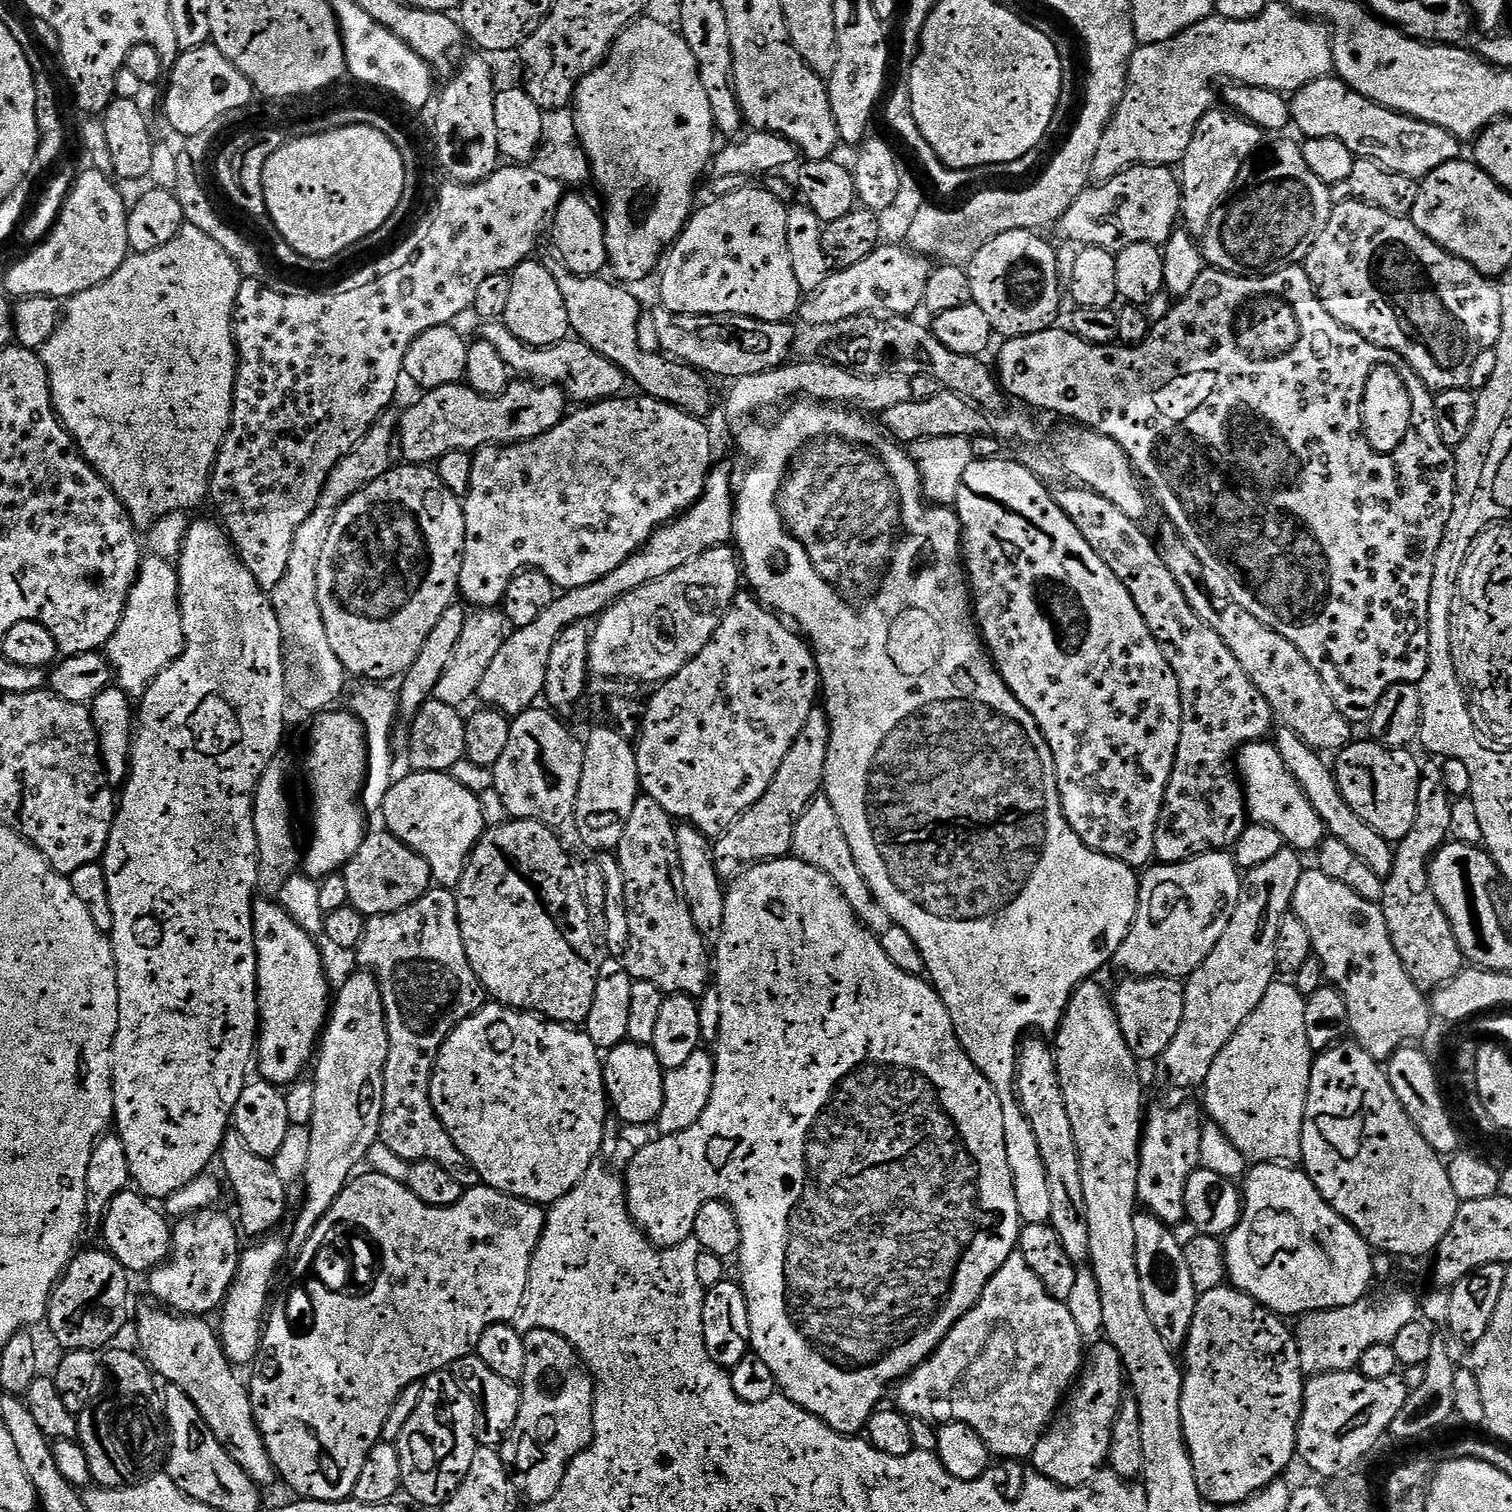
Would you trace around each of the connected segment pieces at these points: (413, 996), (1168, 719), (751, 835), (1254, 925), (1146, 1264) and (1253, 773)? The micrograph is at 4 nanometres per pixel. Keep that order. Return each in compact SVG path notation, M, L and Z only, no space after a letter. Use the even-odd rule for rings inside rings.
M432 886L415 902L397 912L371 917L362 944L376 952L384 952L380 956L378 979L380 996L384 999L384 1023L388 1025L388 1057L384 1063L384 1105L380 1110L379 1143L409 1162L429 1160L449 1170L465 1167L464 1154L454 1144L454 1138L450 1138L446 1126L442 1126L428 1093L432 1065L444 1037L460 1021L482 1007L480 979L466 958L466 946L462 942L455 891Z
M972 458L962 474L960 488L954 501L954 511L960 517L960 542L962 545L962 563L970 589L970 599L974 605L974 620L982 637L982 643L997 672L1006 682L1006 686L1026 706L1026 710L1034 718L1040 733L1052 751L1056 785L1060 795L1060 805L1068 825L1082 838L1086 846L1098 850L1107 856L1113 856L1124 864L1144 866L1153 859L1152 839L1156 829L1156 819L1160 813L1160 804L1164 801L1164 787L1168 784L1172 763L1176 757L1176 747L1180 737L1180 691L1178 678L1174 670L1166 662L1154 634L1150 634L1150 626L1138 614L1134 600L1126 586L1090 550L1090 542L1078 534L1078 526L1070 522L1070 518L1056 505L1055 495L1043 479L1035 476L1024 465L1013 458L1006 460L978 460Z
M820 706L813 707L798 738L794 738L790 750L786 750L786 758L782 758L782 766L778 766L766 794L762 794L762 798L758 798L754 806L750 806L737 820L732 821L727 829L720 848L718 844L721 857L724 855L728 860L763 862L789 855L788 848L793 847L792 835L796 829L796 819L824 787L828 726L827 711Z
M1281 846L1270 858L1261 864L1247 869L1243 873L1244 885L1240 888L1240 897L1214 943L1208 949L1208 956L1200 965L1189 972L1183 981L1184 1009L1182 1022L1178 1026L1178 1034L1174 1034L1174 1042L1164 1053L1168 1056L1168 1064L1172 1064L1172 1072L1184 1072L1180 1064L1184 1064L1184 1056L1216 1056L1226 1046L1235 1031L1242 1026L1248 1015L1260 1007L1262 998L1268 993L1268 988L1274 982L1272 972L1277 971L1274 958L1274 942L1278 942L1278 922L1282 914L1289 912L1292 906L1294 886L1302 871L1300 865L1301 853L1292 846Z
M1153 1219L1152 1224L1136 1225L1136 1265L1138 1278L1144 1287L1144 1301L1155 1317L1156 1329L1164 1339L1175 1342L1183 1337L1192 1326L1192 1315L1196 1312L1197 1289L1193 1288L1190 1266L1184 1264L1184 1250L1181 1241L1172 1240L1173 1229Z
M1251 742L1245 744L1238 752L1238 764L1240 760L1240 772L1244 775L1243 783L1246 785L1247 795L1250 797L1250 812L1257 821L1268 824L1271 828L1280 831L1281 837L1288 838L1292 832L1292 820L1300 824L1321 823L1320 816L1310 806L1304 792L1292 775L1286 770L1282 758L1272 742ZM1248 783L1248 788L1247 784ZM1253 804L1253 808L1252 808Z

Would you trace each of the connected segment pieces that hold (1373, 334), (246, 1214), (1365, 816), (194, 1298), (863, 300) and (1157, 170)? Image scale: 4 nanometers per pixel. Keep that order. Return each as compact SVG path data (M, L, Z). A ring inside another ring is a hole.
M1347 199L1334 205L1325 220L1323 217L1318 231L1307 245L1302 270L1308 275L1316 297L1337 322L1362 334L1371 344L1379 344L1389 353L1405 351L1409 366L1431 390L1468 388L1474 358L1482 349L1495 349L1500 337L1502 294L1499 283L1481 274L1470 266L1470 262L1447 252L1441 244L1435 244L1412 224L1407 215L1387 212L1365 200ZM1408 336L1421 336L1424 348L1408 348L1412 344Z
M229 1134L224 1138L224 1147L218 1153L219 1163L224 1163L224 1172L228 1175L228 1184L236 1195L236 1204L240 1207L238 1224L245 1233L260 1238L284 1216L284 1191L286 1185L278 1178L275 1163L267 1156L254 1154L250 1146L244 1144L241 1136Z
M1375 739L1360 740L1349 743L1347 746L1339 749L1340 756L1334 760L1334 775L1336 777L1336 785L1342 794L1342 798L1350 806L1350 810L1354 810L1354 814L1358 814L1358 818L1362 818L1362 822L1366 822L1374 830L1378 830L1378 834L1382 834L1382 838L1386 838L1390 842L1398 842L1402 838L1406 838L1406 834L1410 830L1410 826L1414 824L1414 814L1418 806L1418 786L1420 785L1420 769L1421 761L1416 761L1416 756L1407 747L1389 748L1387 744L1381 744Z
M216 1210L209 1211L200 1218L197 1224L180 1222L177 1223L180 1224L177 1228L175 1225L171 1229L170 1253L172 1252L172 1257L161 1268L154 1269L152 1277L148 1280L149 1290L162 1300L160 1302L165 1305L170 1304L168 1306L180 1314L208 1314L204 1312L212 1312L215 1308L217 1311L223 1305L240 1267L242 1247L240 1248L241 1233L238 1231L237 1221L233 1217L231 1220L228 1216L219 1216Z
M886 244L875 248L866 258L862 258L862 262L829 274L826 282L822 282L822 286L801 303L798 309L799 319L804 319L805 325L808 326L826 326L826 324L836 324L839 320L840 323L846 322L850 314L887 314L889 317L911 317L912 311L916 307L919 309L924 299L924 287L930 271L929 257L922 256L919 252L914 252L905 246L895 248L892 244Z
M1147 162L1133 163L1115 176L1107 177L1103 182L1097 183L1097 188L1088 186L1058 221L1060 232L1068 240L1073 240L1076 246L1093 246L1109 250L1117 247L1116 240L1121 245L1137 244L1139 240L1149 242L1164 242L1172 234L1178 224L1180 210L1180 182L1171 167Z

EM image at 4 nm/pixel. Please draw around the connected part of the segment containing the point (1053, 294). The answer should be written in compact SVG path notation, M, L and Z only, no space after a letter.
M1031 228L1014 229L1000 233L992 240L988 240L967 261L966 271L970 282L972 303L978 305L982 314L990 322L993 333L1000 338L1038 334L1042 330L1053 327L1057 323L1057 316L1062 307L1062 270L1060 272L1056 262L1056 252L1040 237L1039 231Z

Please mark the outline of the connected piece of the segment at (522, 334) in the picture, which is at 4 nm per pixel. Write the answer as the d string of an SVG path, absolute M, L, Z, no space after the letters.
M536 258L523 260L512 269L508 280L508 296L502 309L502 323L505 328L513 329L516 339L530 348L549 348L569 335L568 315L562 294L558 294L558 279Z

